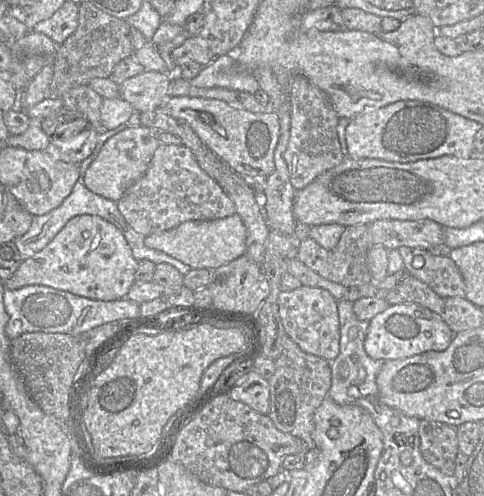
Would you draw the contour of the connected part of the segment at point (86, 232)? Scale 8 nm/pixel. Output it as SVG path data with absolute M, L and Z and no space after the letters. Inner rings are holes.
M84 214L71 218L45 248L35 253L33 256L24 259L17 268L17 270L12 274L12 276L4 282L4 285L5 289L11 289L11 290L19 289L28 285L45 285L90 299L113 301L121 298L126 298L129 289L135 282L135 273L138 267L139 267L139 261L134 258L132 250L128 242L126 241L124 235L114 224L110 223L109 221L103 219L100 216Z

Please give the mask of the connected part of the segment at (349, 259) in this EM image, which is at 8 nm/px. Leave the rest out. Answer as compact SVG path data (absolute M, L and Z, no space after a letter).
M358 224L347 226L332 250L324 249L311 238L305 238L300 243L297 259L329 281L343 286L359 286L372 282L367 264L367 252L370 247L368 225Z

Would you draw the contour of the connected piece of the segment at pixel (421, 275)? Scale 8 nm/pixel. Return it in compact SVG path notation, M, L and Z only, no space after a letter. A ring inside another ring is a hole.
M402 246L398 248L404 262L404 270L421 282L428 285L437 295L441 297L465 297L465 282L458 267L449 256L434 256L422 248ZM416 256L424 258L422 267L415 269L412 265Z

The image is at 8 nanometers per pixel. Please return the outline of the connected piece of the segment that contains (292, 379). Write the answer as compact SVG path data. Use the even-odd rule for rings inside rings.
M285 336L281 352L274 363L275 371L268 379L270 407L267 415L278 430L302 440L302 451L286 455L282 459L282 471L303 469L306 464L306 452L315 448L312 440L314 412L328 396L331 386L330 362L304 352L289 336Z

